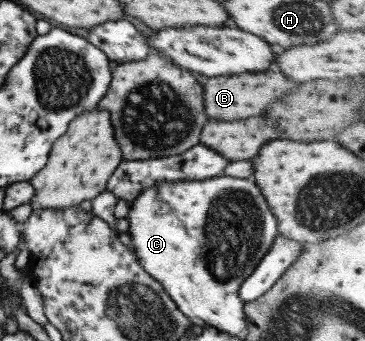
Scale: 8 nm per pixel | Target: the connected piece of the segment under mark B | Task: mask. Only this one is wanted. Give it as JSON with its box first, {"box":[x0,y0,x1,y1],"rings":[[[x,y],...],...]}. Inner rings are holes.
{"box":[202,68,297,121],"rings":[[[266,68],[263,71],[248,71],[239,75],[220,75],[207,78],[202,85],[202,104],[210,119],[235,121],[262,114],[266,104],[292,91],[297,83],[276,70]]]}

